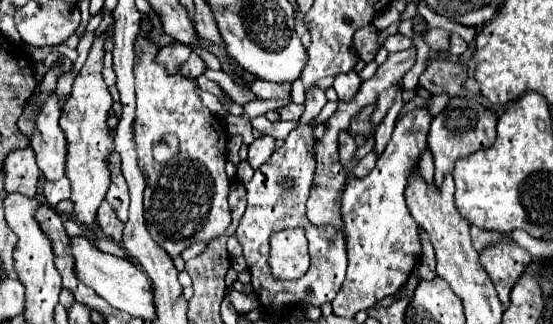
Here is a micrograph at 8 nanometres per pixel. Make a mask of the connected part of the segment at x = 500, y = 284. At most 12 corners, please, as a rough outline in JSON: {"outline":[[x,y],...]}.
{"outline":[[503,239],[479,253],[501,303],[531,255]]}

